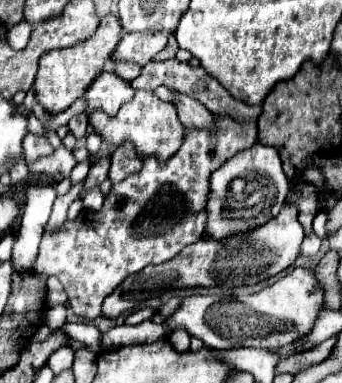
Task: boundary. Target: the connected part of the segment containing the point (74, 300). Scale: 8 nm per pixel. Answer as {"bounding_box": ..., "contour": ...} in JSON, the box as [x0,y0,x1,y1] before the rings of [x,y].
{"bounding_box":[34,117,256,321],"contour":[[[216,117],[216,131],[204,129],[186,129],[184,145],[178,153],[166,161],[158,163],[154,157],[144,161],[140,173],[124,179],[114,185],[104,199],[100,211],[80,211],[74,221],[64,221],[54,235],[42,237],[38,257],[34,261],[34,271],[42,275],[54,275],[64,285],[68,303],[78,317],[88,321],[102,315],[102,301],[110,295],[128,275],[142,271],[150,263],[164,263],[180,253],[186,245],[196,243],[204,233],[206,221],[206,195],[208,195],[208,177],[224,161],[236,155],[242,149],[248,149],[256,143],[256,121],[238,123],[230,117]]]}

